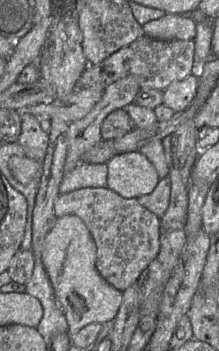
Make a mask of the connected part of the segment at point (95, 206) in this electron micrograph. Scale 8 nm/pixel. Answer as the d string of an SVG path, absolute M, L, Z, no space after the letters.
M108 187L82 188L60 194L54 202L57 218L77 215L85 223L96 244L95 266L101 277L124 292L137 281L160 250L160 219L136 198L123 198Z

